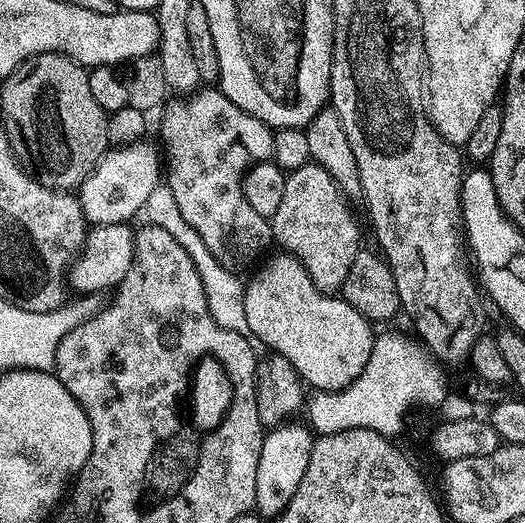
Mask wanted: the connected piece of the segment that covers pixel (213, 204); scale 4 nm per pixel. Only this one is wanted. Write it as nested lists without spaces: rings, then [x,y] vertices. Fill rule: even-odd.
[[[202,86],[199,92],[192,93],[187,100],[172,105],[162,120],[164,183],[172,190],[176,206],[180,206],[180,214],[184,214],[184,222],[188,222],[192,230],[196,230],[196,234],[204,242],[204,246],[208,246],[212,258],[216,258],[220,266],[243,270],[242,268],[248,267],[269,244],[272,244],[271,221],[256,214],[256,210],[248,206],[248,198],[244,198],[242,180],[255,164],[271,159],[273,141],[274,132],[269,124],[240,110],[240,106],[232,103],[214,86]]]

